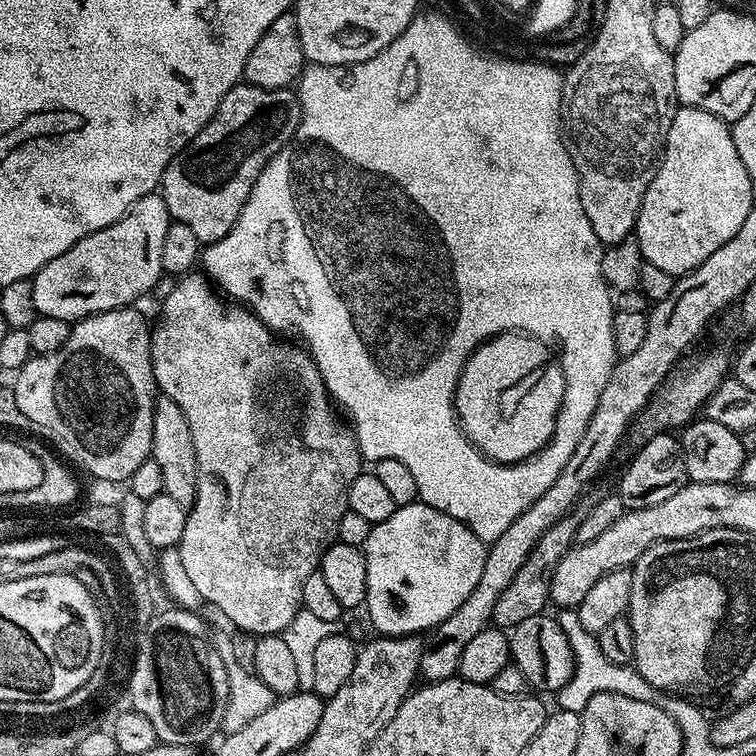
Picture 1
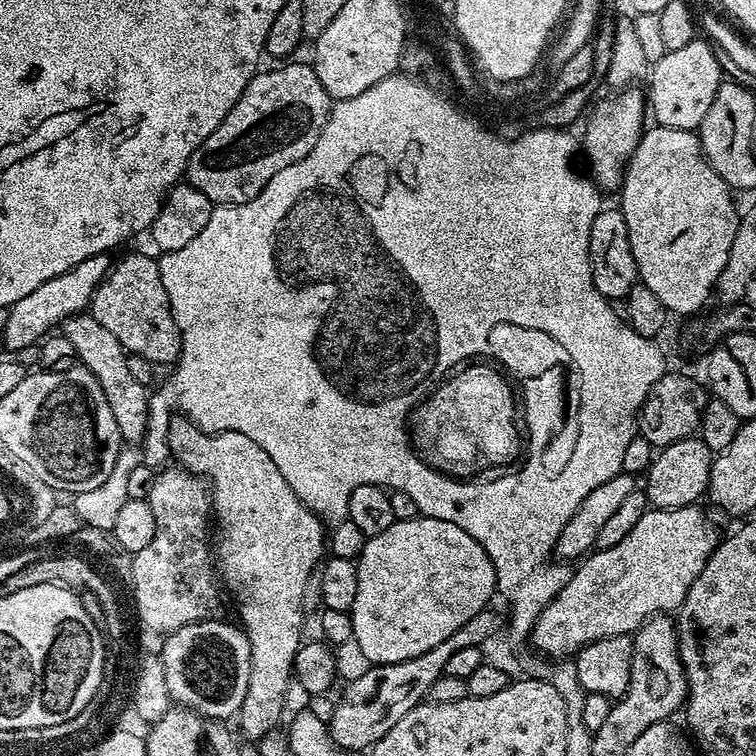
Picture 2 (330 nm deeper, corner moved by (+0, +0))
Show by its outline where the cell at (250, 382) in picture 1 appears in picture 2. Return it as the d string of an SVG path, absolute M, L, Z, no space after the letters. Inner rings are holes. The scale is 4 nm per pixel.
M173 418L168 423L168 434L166 437L166 443L168 443L168 448L170 451L172 451L172 456L177 465L179 467L183 468L184 471L192 473L194 476L198 476L203 478L206 481L207 487L210 489L210 508L211 511L214 513L214 524L216 527L216 524L218 527L220 527L220 545L215 545L214 552L216 555L216 552L218 555L220 555L220 564L218 560L218 576L219 579L222 581L223 587L226 589L228 587L228 592L230 595L233 596L234 599L236 599L236 612L238 615L240 615L240 620L238 619L239 627L243 628L244 633L248 635L248 641L250 642L250 682L248 683L248 693L246 694L246 698L242 702L242 706L240 707L240 711L238 713L238 721L240 720L240 728L242 731L245 732L246 735L249 736L250 739L252 739L252 742L259 741L260 737L267 734L267 732L273 731L277 727L276 724L280 720L280 715L284 712L284 695L288 692L288 683L291 685L293 683L294 677L292 674L292 663L294 662L294 658L298 654L298 650L300 649L300 645L302 643L302 637L300 637L300 627L304 624L304 591L308 588L308 579L313 579L314 573L317 571L318 565L321 563L322 557L325 555L326 552L326 528L324 532L324 527L326 527L325 521L321 519L321 517L317 516L315 512L312 511L311 508L307 508L306 505L304 505L299 498L294 494L294 490L291 486L288 485L286 482L286 478L282 478L282 474L278 470L278 466L274 466L274 462L270 458L270 454L266 454L266 450L262 450L262 446L258 446L258 442L254 442L250 438L246 438L246 434L238 434L237 432L204 432L202 431L197 424L193 424L191 420L187 418Z

